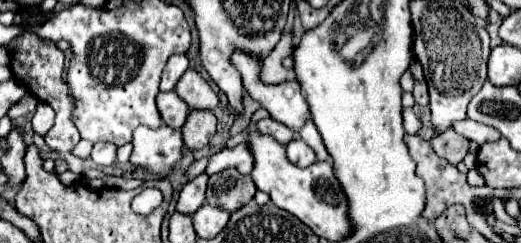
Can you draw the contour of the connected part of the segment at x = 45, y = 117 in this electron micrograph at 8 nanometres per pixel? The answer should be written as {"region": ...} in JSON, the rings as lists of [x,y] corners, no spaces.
{"region":[[[38,100],[36,111],[31,121],[34,133],[44,136],[54,124],[54,118],[54,110],[47,103]]]}

